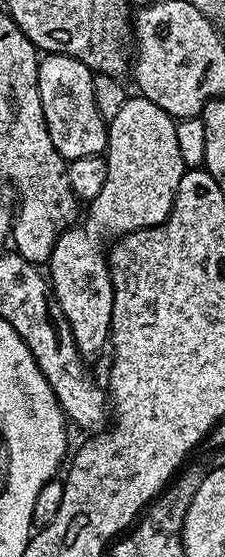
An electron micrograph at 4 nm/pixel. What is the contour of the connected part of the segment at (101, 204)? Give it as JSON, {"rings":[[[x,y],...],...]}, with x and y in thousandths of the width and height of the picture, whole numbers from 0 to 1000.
{"rings":[[[627,169],[582,171],[551,183],[533,205],[480,219],[471,232],[471,271],[480,320],[462,341],[396,361],[400,390],[382,402],[316,406],[262,424],[213,469],[213,508],[231,519],[258,555],[293,567],[302,585],[329,601],[329,618],[369,641],[404,643],[431,632],[476,630],[489,616],[489,580],[507,548],[507,508],[489,504],[489,470],[480,465],[480,431],[453,422],[520,427],[560,424],[627,409],[684,409],[724,402],[773,373],[773,357],[800,334],[809,311],[831,307],[827,293],[800,284],[800,262],[782,257],[782,217],[693,183],[658,183]]]}

